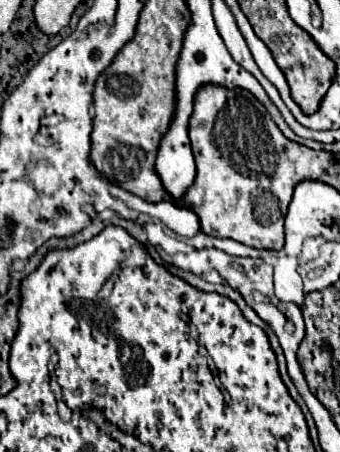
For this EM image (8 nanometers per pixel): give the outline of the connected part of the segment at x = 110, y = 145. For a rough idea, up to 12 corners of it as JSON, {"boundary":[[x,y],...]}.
{"boundary":[[141,16],[97,78],[91,162],[147,202],[175,116],[169,28]]}

